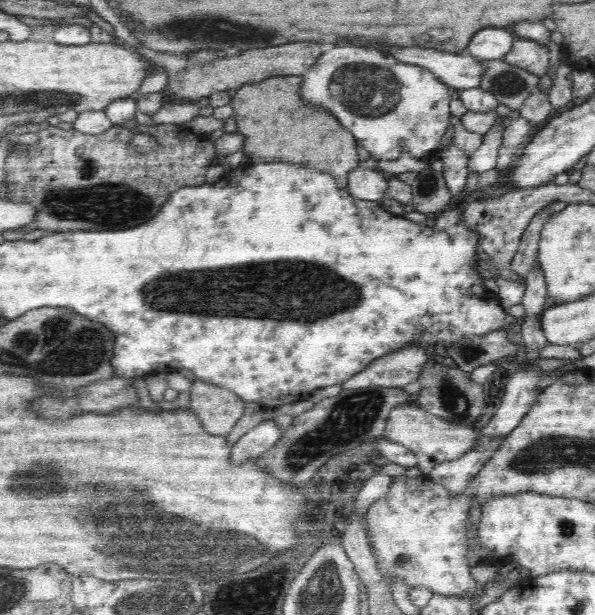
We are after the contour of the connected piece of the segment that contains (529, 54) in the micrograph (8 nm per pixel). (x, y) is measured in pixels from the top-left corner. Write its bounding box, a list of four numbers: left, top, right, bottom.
[502,38,550,77]

